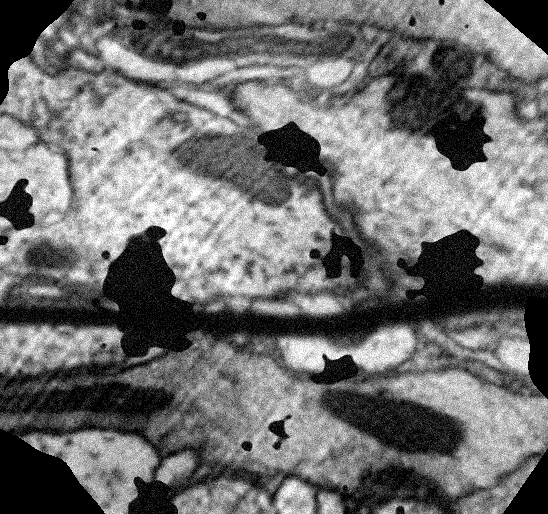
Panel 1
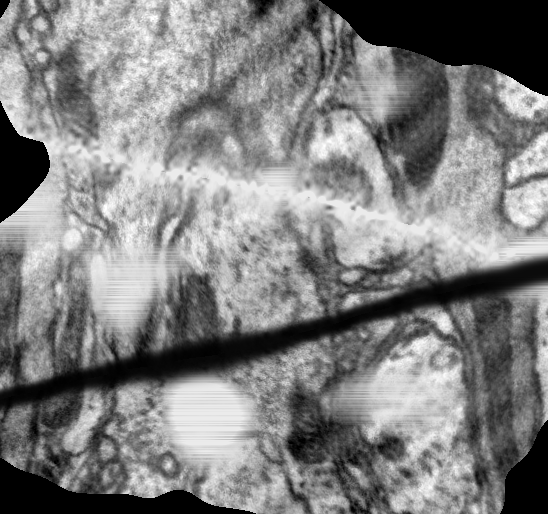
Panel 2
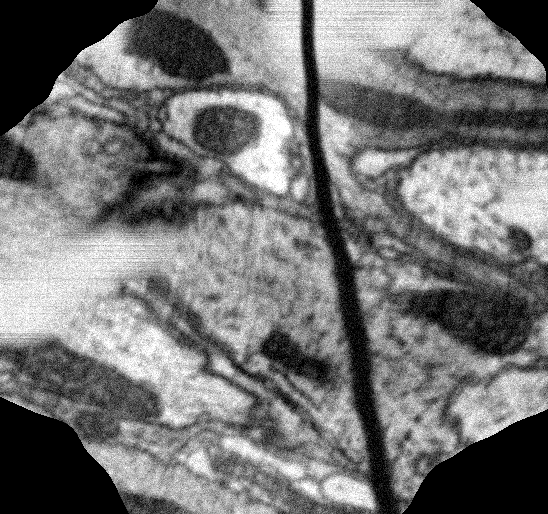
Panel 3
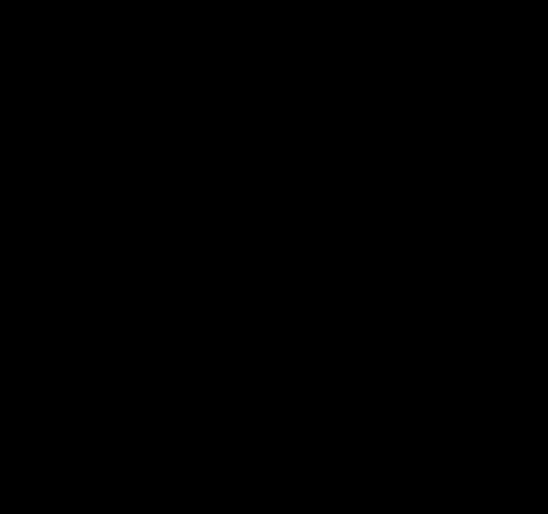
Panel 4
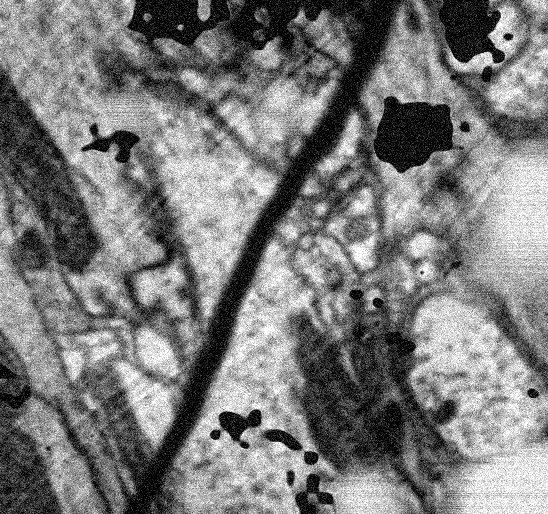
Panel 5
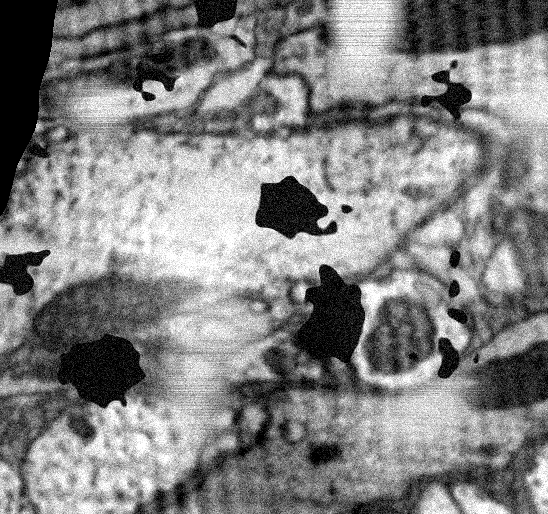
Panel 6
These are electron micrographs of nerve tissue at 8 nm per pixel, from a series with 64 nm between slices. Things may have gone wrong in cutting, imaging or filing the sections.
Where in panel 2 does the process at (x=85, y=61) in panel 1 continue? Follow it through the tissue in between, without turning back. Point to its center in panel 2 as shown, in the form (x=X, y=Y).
(x=106, y=453)

